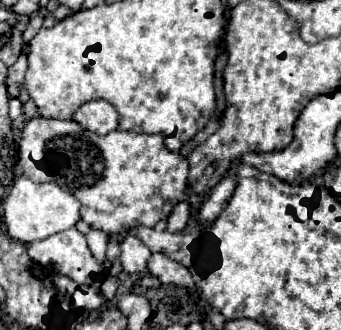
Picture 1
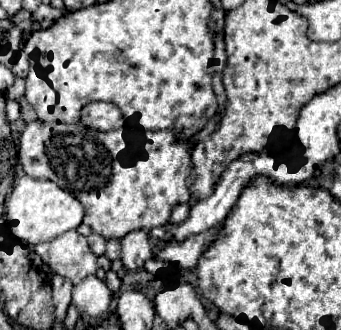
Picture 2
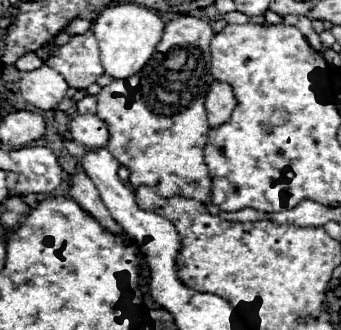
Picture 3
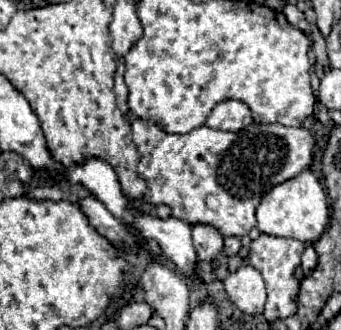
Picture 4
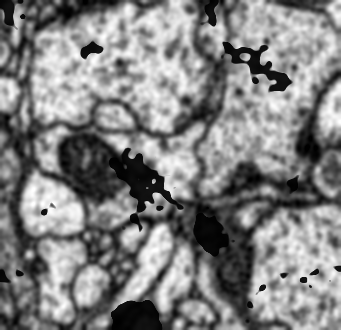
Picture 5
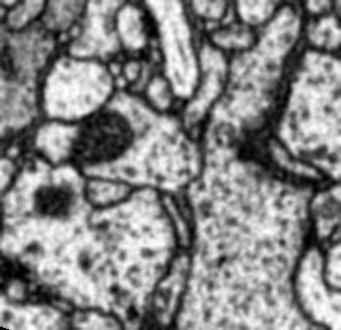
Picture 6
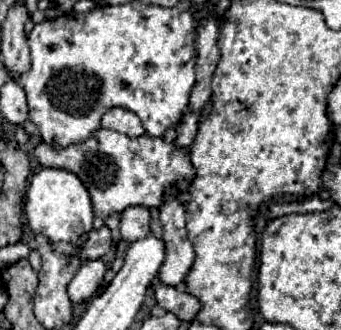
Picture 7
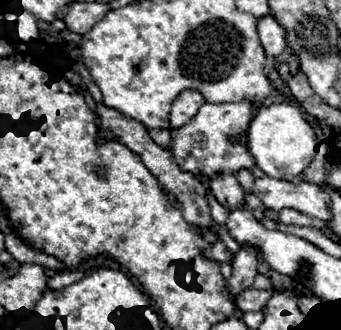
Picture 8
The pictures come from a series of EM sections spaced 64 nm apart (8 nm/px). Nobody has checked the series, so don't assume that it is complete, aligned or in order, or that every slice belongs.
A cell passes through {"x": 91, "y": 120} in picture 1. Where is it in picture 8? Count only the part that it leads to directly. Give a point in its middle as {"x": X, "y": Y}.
{"x": 185, "y": 108}

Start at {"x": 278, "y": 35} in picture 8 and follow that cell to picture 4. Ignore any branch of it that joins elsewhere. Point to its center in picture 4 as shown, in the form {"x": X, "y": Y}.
{"x": 336, "y": 91}

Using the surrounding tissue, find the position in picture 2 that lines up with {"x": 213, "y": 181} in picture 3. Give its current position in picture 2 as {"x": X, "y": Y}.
{"x": 185, "y": 121}

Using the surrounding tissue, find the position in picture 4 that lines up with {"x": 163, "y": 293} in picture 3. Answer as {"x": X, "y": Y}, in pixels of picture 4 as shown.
{"x": 42, "y": 169}

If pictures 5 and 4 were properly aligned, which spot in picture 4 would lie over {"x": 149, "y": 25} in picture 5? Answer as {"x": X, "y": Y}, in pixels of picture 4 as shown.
{"x": 191, "y": 25}

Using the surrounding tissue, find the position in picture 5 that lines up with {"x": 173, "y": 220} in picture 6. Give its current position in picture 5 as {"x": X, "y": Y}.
{"x": 190, "y": 114}

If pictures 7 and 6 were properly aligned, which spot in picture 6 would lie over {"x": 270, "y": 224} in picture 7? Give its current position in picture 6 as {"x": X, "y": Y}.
{"x": 285, "y": 142}

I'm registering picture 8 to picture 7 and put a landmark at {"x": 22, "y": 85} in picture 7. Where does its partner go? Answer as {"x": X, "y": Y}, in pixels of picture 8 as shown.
{"x": 255, "y": 20}

